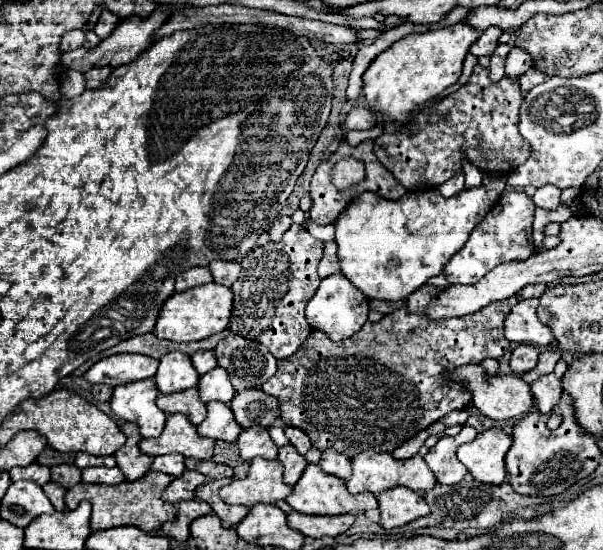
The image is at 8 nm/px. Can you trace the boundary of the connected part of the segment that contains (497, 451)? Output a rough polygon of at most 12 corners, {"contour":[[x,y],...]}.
{"contour":[[479,432],[457,458],[475,480],[501,484],[511,436]]}

